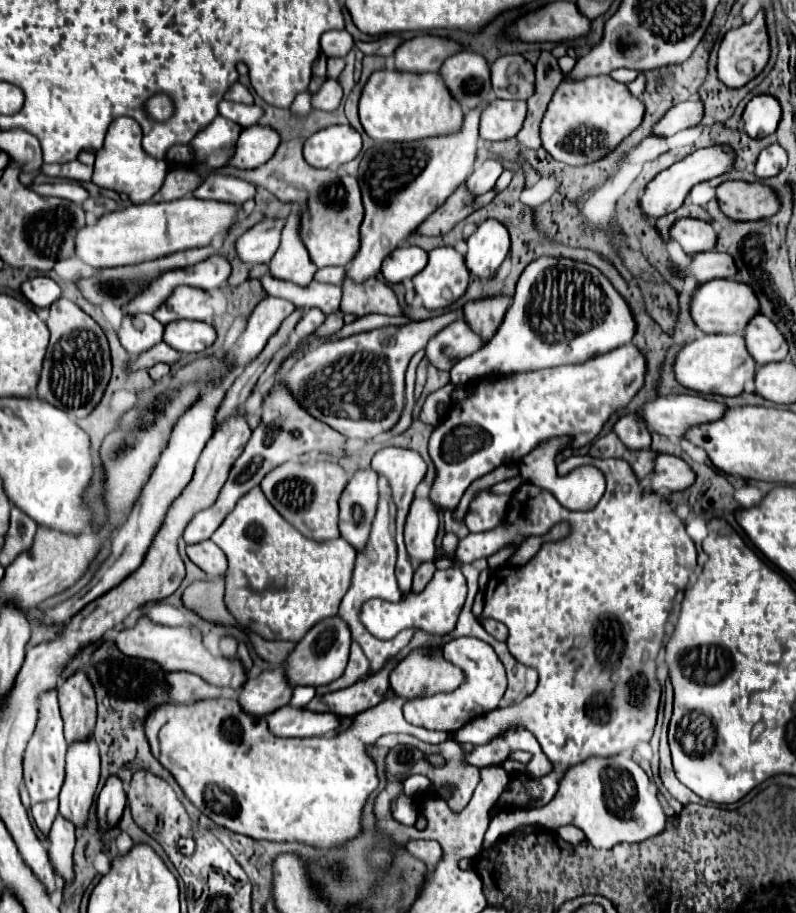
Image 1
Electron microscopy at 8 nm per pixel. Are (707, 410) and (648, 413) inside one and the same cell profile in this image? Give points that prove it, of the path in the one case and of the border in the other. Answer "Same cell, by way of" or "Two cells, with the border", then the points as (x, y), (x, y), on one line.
Same cell, by way of (678, 407)

